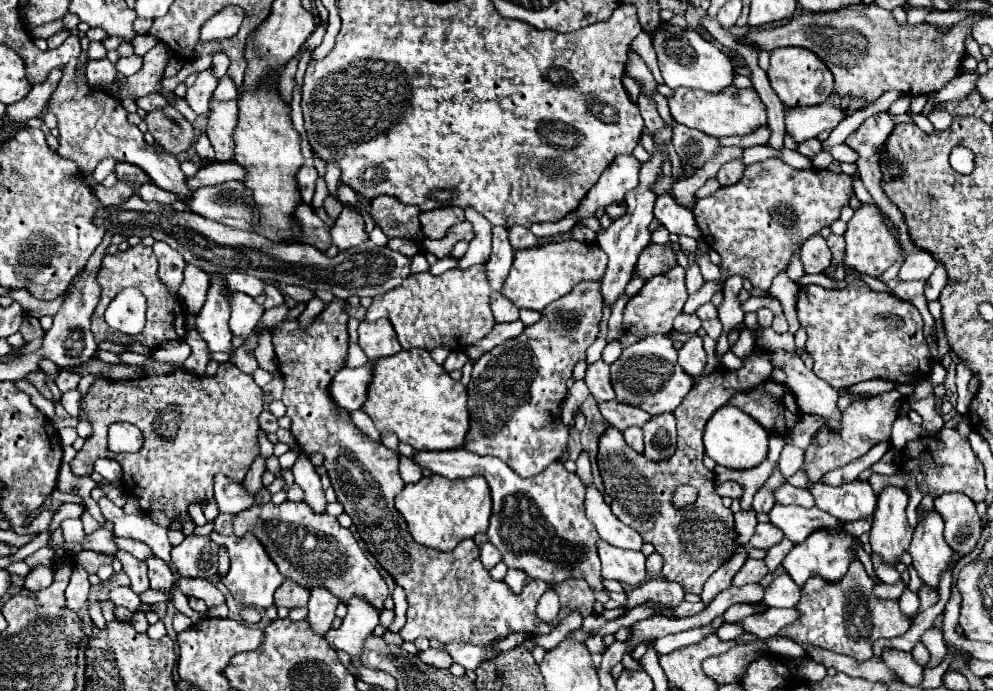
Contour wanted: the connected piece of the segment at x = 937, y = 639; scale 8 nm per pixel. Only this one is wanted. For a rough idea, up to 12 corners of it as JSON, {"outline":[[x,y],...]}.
{"outline":[[930,628],[920,640],[930,652],[926,668],[938,666],[946,656],[940,628]]}

